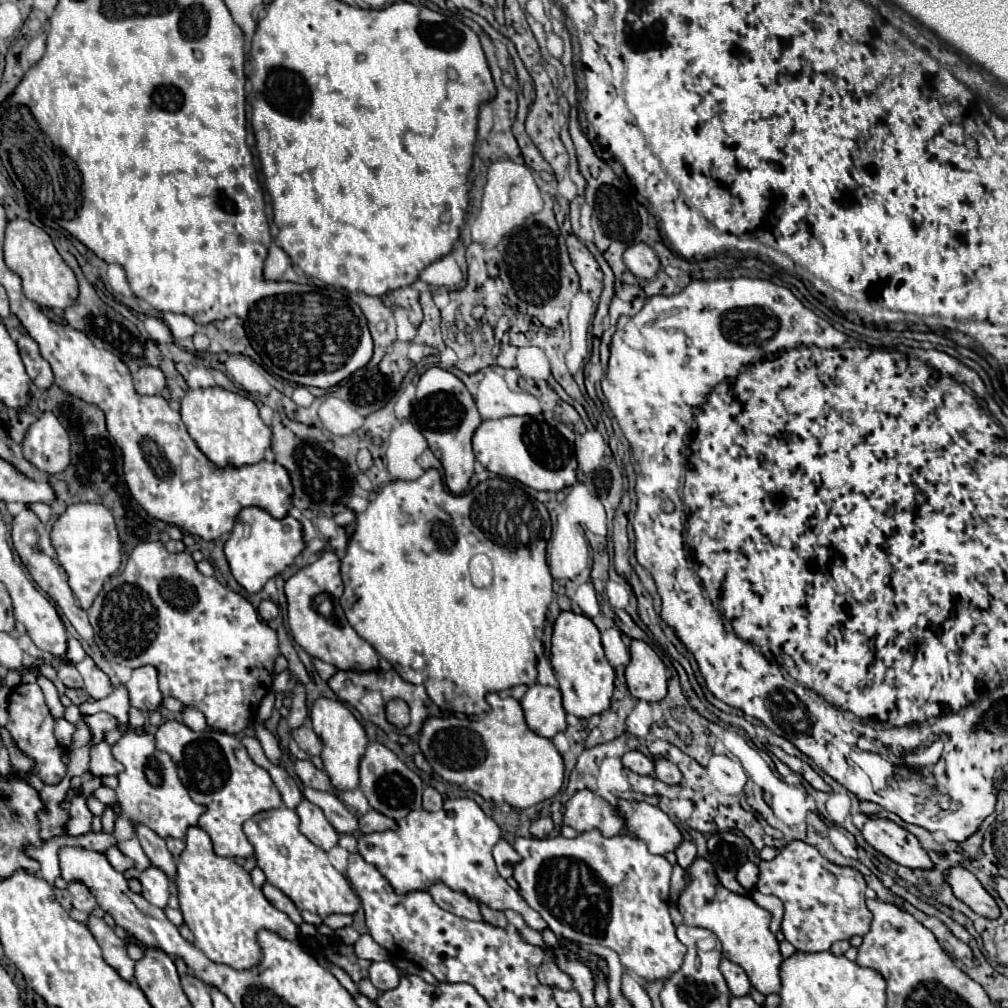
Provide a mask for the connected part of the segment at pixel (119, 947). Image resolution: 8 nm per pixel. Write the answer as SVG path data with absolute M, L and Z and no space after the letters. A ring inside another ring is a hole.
M89 916L87 918L87 928L93 934L93 938L97 940L97 944L103 950L103 958L109 966L113 966L121 978L125 980L133 980L133 966L135 962L127 956L125 952L125 942L121 938L115 936L113 928L109 928L103 918L97 916Z

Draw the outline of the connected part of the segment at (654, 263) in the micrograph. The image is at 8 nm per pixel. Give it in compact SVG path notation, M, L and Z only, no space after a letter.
M633 244L625 250L623 260L627 264L627 268L637 276L637 278L645 278L651 280L655 278L657 270L659 270L659 258L657 254L647 246L647 244Z

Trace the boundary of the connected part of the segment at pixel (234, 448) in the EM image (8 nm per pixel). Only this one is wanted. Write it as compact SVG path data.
M225 388L189 390L181 400L181 420L197 448L217 468L257 464L265 458L265 450L271 444L271 428L267 428L259 418L259 408L249 398Z

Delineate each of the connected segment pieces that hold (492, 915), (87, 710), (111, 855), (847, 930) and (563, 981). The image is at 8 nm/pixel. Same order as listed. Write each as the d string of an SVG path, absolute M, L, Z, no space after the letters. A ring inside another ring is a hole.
M481 906L481 914L485 916L485 920L493 926L507 926L507 918L503 912L497 912L497 910L489 910L487 906Z
M117 686L113 690L113 694L109 694L109 698L97 700L93 704L85 702L85 704L79 706L79 710L81 710L83 716L91 716L95 712L107 712L107 714L115 716L119 722L125 722L127 720L127 710L129 710L127 690L125 690L125 686Z
M111 846L107 852L105 852L105 856L107 856L107 860L109 860L109 864L117 870L117 872L125 872L125 870L129 870L129 868L133 868L133 862L127 858L127 856L123 856L123 854L119 854L119 856L115 856L119 850L117 850L117 846Z
M791 842L783 846L771 862L759 862L759 892L769 892L777 896L785 906L785 916L781 930L785 938L795 946L799 952L825 952L831 948L833 942L849 940L851 936L863 936L869 932L873 914L865 906L863 892L867 884L855 868L841 868L825 860L817 848L805 842ZM849 876L839 886L839 878Z
M553 962L541 964L539 970L537 970L537 978L545 986L557 986L561 990L571 990L573 988L571 986L571 978L565 972L561 972Z

